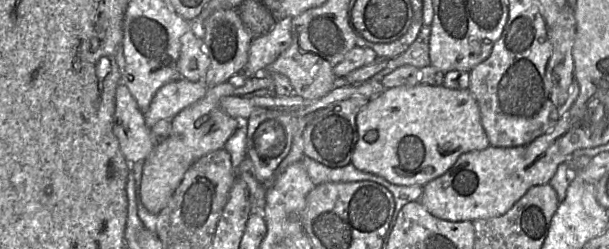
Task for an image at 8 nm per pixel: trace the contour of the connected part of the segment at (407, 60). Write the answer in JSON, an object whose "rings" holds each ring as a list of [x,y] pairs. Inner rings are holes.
{"rings":[[[423,24],[416,40],[410,47],[398,57],[390,59],[386,68],[368,81],[381,82],[386,75],[405,65],[413,65],[419,69],[431,65],[429,56],[430,31],[431,26]]]}

